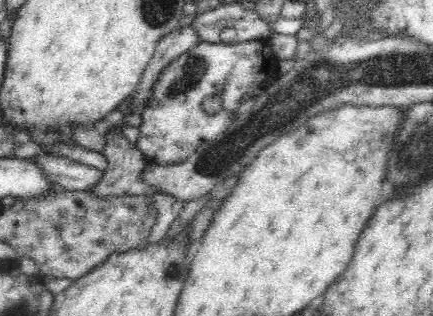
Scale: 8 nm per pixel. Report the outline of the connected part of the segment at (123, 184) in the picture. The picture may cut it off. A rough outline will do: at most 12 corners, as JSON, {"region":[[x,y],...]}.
{"region":[[105,137],[108,167],[84,192],[151,195],[138,180],[149,161],[122,137]]}

